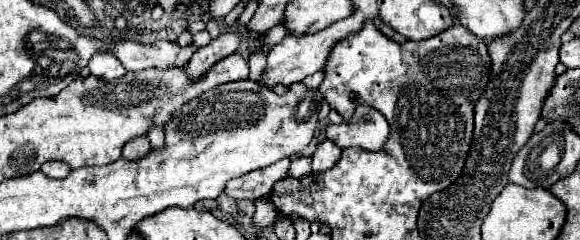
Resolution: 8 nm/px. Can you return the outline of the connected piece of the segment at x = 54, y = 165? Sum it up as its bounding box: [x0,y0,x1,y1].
[41,162,71,178]

